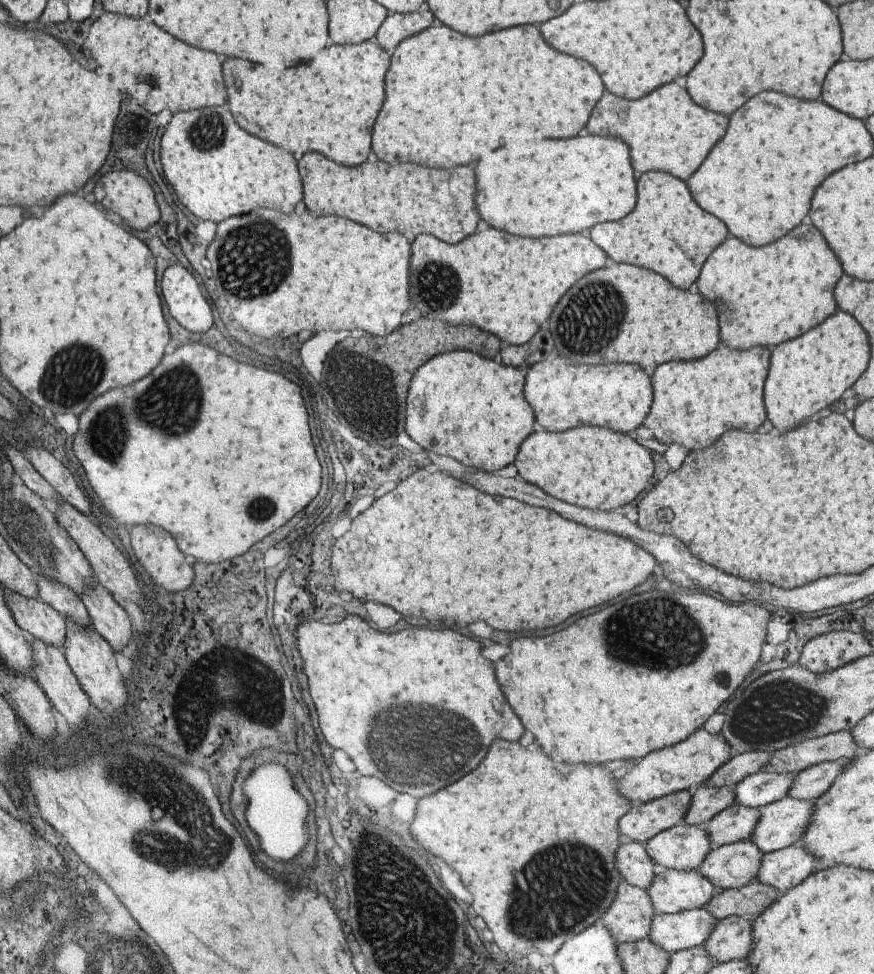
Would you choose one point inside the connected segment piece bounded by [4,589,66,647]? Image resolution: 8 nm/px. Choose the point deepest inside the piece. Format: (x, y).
(35, 617)

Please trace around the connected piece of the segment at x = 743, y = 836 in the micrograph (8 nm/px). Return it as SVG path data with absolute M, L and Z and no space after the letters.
M736 803L719 812L703 825L709 833L712 848L717 849L722 845L749 840L758 815L759 809L746 808Z

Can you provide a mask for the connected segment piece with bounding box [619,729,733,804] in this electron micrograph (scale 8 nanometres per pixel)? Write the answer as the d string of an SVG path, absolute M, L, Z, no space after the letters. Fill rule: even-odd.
M698 729L681 743L643 756L632 770L619 778L619 790L632 804L645 803L675 792L692 791L704 784L732 756L731 746L719 734L712 735L705 729Z

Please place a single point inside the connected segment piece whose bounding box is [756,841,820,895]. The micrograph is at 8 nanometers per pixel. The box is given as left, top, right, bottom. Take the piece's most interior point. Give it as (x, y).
(786, 868)

